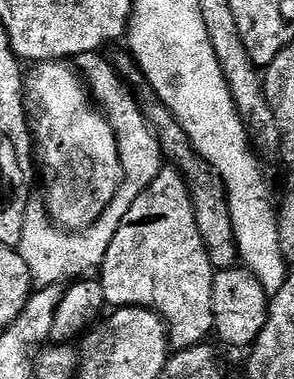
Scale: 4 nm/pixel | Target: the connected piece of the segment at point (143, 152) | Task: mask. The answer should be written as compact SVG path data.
M95 51L80 54L75 56L74 65L86 80L93 100L104 112L112 132L115 133L116 145L119 148L120 186L108 211L84 232L69 233L61 229L50 216L47 204L41 198L31 198L17 251L30 269L33 284L39 289L63 284L68 278L71 280L91 272L88 271L90 269L99 268L113 244L115 234L121 228L122 221L130 213L131 206L164 167L159 139L145 118L141 104L137 99L135 101L128 91L129 86L121 78L115 64L102 56L101 52Z

